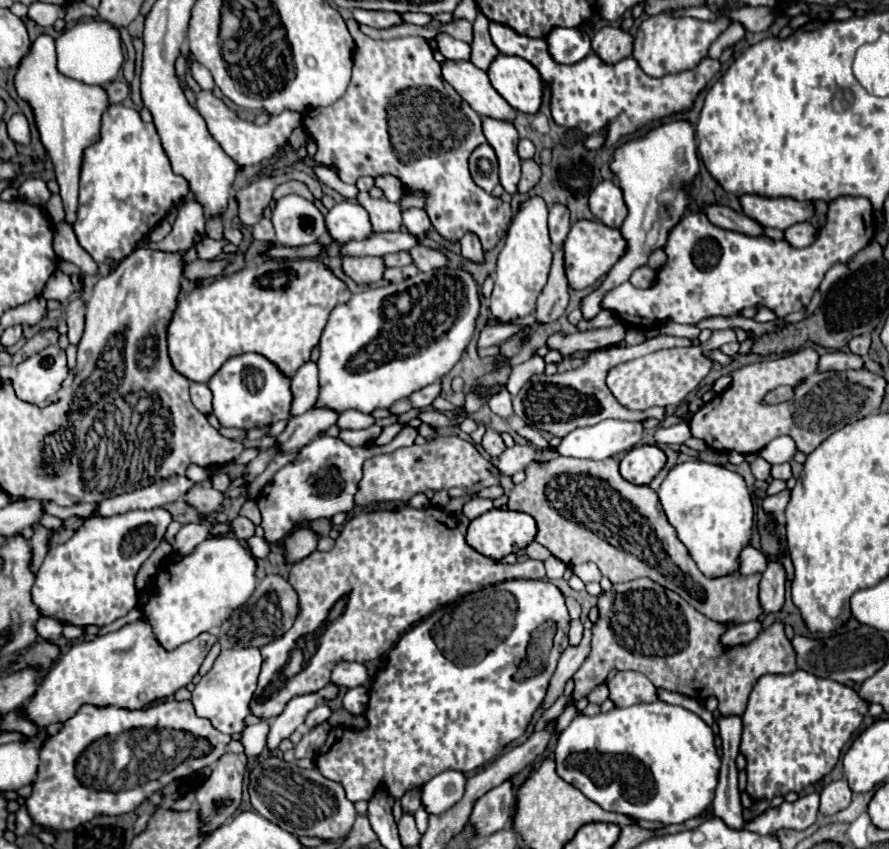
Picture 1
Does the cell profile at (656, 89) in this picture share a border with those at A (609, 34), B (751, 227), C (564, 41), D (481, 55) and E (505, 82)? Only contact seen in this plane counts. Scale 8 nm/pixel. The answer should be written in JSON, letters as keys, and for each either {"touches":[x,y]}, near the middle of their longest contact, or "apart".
{"A":{"touches":[608,62]},"B":"apart","C":{"touches":[560,62]},"D":{"touches":[492,40]},"E":{"touches":[528,61]}}

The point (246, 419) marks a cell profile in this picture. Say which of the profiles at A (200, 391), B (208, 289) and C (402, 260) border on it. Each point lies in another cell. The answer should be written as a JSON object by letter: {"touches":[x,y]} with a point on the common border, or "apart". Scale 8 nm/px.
{"A":{"touches":[211,397]},"B":{"touches":[253,352]},"C":"apart"}

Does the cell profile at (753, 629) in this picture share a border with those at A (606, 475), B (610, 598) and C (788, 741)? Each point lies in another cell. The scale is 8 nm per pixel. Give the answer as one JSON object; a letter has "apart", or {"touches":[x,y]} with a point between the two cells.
{"A":{"touches":[744,622]},"B":{"touches":[735,645]},"C":"apart"}

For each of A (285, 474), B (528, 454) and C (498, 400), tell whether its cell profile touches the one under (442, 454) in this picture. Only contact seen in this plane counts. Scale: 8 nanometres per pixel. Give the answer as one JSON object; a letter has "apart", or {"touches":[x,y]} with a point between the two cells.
{"A":{"touches":[368,458]},"B":{"touches":[496,468]},"C":"apart"}

